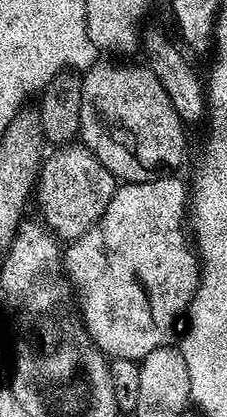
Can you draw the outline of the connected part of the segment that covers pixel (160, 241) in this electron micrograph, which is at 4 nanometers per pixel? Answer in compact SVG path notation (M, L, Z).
M163 175L155 177L153 181L132 181L119 184L112 195L112 203L108 203L104 215L100 215L98 222L84 235L80 235L75 241L69 242L65 246L64 271L80 294L80 311L84 316L86 328L90 330L90 336L94 338L95 345L106 354L107 358L123 357L124 359L141 362L143 357L146 357L152 351L156 351L156 347L174 345L176 338L179 336L180 326L190 312L190 304L198 291L198 283L200 280L200 258L195 246L192 244L191 238L188 236L186 193L188 197L187 182L185 185L178 178L178 175Z

